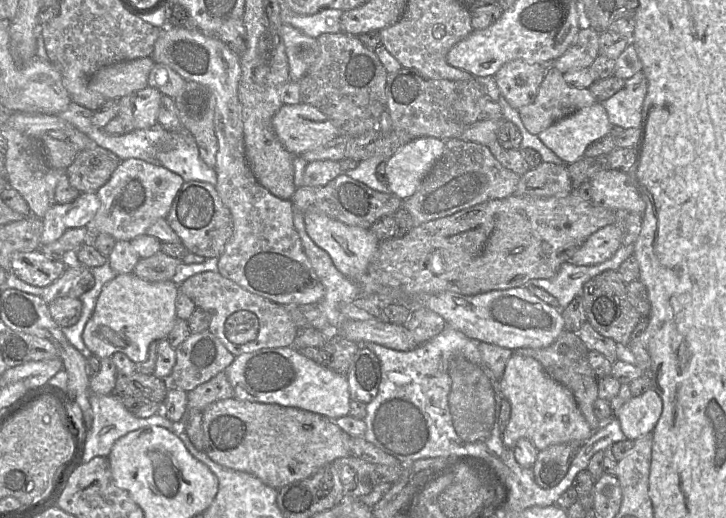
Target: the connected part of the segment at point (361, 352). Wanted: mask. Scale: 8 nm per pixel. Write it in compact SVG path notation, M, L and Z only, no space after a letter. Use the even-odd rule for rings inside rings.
M360 347L347 373L351 400L366 404L375 399L381 381L381 364L376 354Z

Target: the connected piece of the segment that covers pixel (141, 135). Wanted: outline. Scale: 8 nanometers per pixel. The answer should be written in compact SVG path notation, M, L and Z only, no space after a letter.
M71 102L67 109L58 113L58 115L85 133L96 145L114 153L121 161L130 158L140 159L178 174L184 182L201 181L216 187L217 175L215 169L207 166L201 159L194 137L185 129L168 132L156 124L150 129L134 129L123 135L109 135L103 131L103 128L92 125L92 110L74 102Z

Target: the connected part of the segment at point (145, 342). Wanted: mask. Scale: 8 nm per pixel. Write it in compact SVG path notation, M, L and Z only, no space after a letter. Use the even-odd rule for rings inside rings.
M134 274L117 275L102 288L84 328L82 338L89 353L103 359L122 352L136 364L145 362L150 345L165 339L175 324L178 287L173 281L148 282Z

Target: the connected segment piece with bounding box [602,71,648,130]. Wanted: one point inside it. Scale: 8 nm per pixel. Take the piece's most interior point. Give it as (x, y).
(624, 109)

